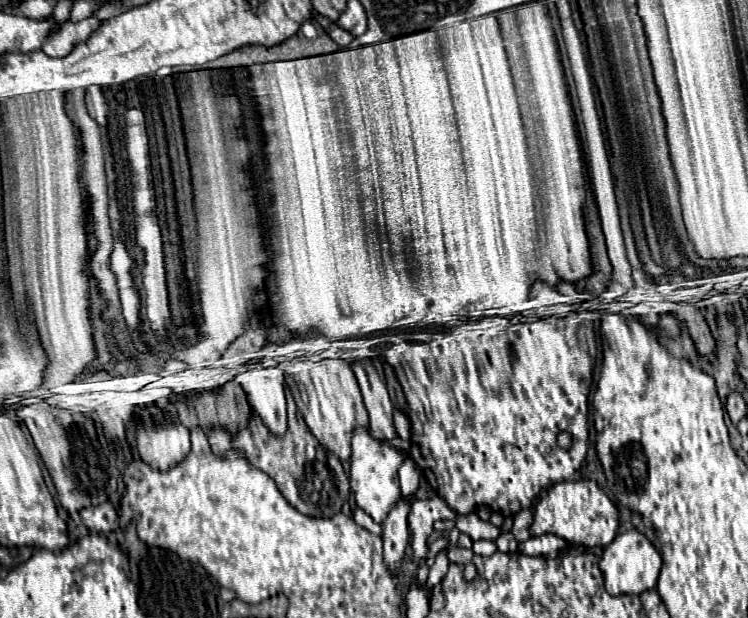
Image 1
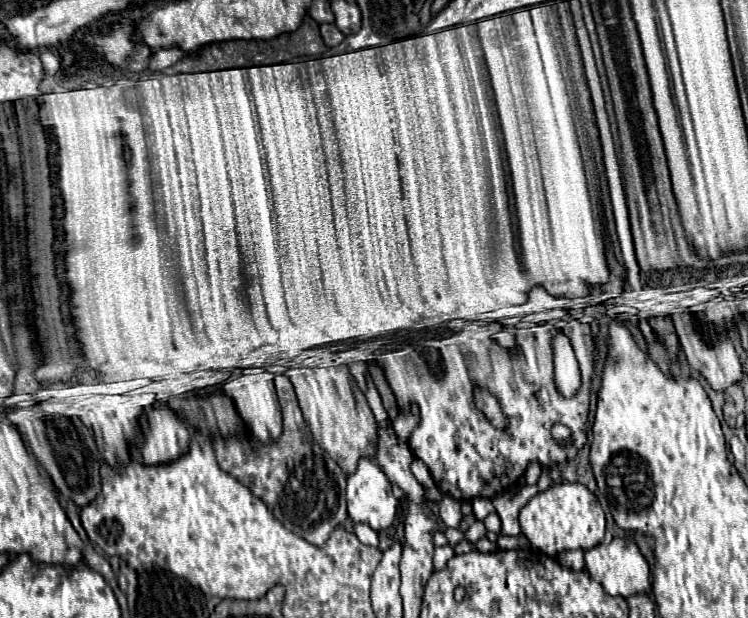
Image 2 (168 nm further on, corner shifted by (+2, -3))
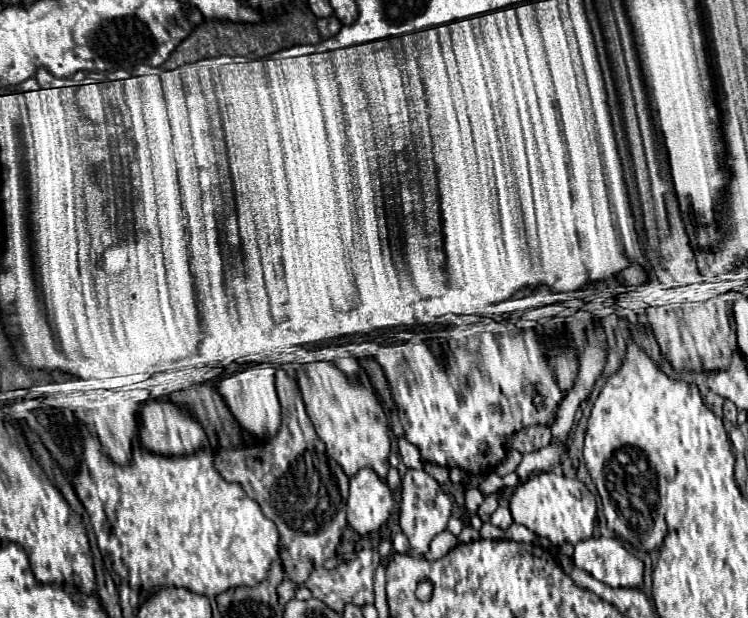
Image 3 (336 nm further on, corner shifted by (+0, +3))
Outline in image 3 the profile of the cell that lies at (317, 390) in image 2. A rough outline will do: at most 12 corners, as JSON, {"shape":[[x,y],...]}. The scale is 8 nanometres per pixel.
{"shape":[[333,363],[297,383],[327,453],[347,477],[389,469],[377,395]]}

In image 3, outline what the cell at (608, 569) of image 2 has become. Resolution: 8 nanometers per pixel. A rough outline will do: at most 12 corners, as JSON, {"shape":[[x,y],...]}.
{"shape":[[617,537],[575,545],[573,563],[609,587],[641,587],[645,565]]}

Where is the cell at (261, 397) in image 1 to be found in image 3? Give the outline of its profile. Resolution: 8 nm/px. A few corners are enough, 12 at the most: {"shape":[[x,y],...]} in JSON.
{"shape":[[253,365],[217,389],[245,431],[275,437],[275,367]]}

